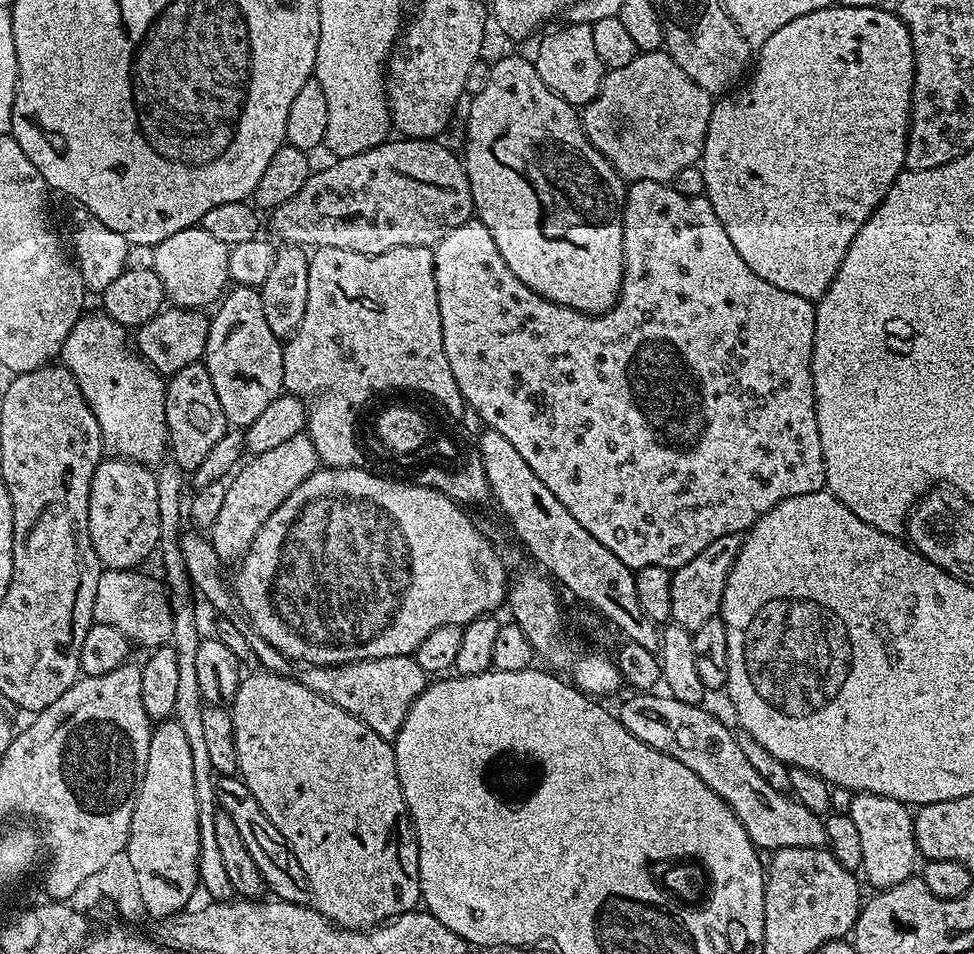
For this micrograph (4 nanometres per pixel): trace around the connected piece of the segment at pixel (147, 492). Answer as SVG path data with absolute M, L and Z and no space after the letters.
M119 458L101 459L100 465L94 470L94 478L90 482L88 498L88 533L92 548L96 552L101 565L105 569L135 569L151 552L157 551L159 542L159 510L158 486L156 473L151 467L136 464L133 460Z

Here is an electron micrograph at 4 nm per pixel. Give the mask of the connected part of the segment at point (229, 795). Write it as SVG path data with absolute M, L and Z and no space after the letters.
M236 774L220 776L215 781L215 788L219 811L230 814L230 822L234 822L254 866L258 866L267 891L277 900L285 900L291 904L308 904L312 898L312 891L308 888L304 868L298 866L292 859L288 843L281 838L280 829L273 826L270 818L266 818L262 806L258 806L258 798L254 798L254 794L250 794L244 781Z

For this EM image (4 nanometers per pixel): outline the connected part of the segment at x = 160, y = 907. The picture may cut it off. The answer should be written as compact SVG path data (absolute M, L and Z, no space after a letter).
M175 718L159 721L152 729L150 754L142 778L140 792L136 796L134 814L130 822L128 847L130 863L138 878L139 893L149 917L175 916L189 907L192 895L198 892L199 874L199 826L198 802L195 800L193 759L186 733Z

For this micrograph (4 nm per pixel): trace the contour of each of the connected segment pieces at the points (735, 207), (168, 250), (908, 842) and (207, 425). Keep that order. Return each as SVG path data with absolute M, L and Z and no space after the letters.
M833 6L814 10L782 26L758 49L760 57L757 60L755 57L754 67L751 69L752 77L751 72L747 77L748 85L745 88L737 87L731 94L721 95L713 103L708 119L708 133L704 135L704 195L707 196L718 222L722 222L726 238L734 242L734 250L738 250L742 262L746 262L746 266L750 266L750 270L754 270L758 278L766 278L770 286L778 286L778 290L798 294L813 302L828 293L830 282L838 274L838 266L842 266L842 258L846 258L846 250L850 250L850 242L854 242L854 234L862 230L862 226L870 218L870 214L874 214L882 198L886 198L898 174L905 171L904 155L908 141L908 122L912 119L912 83L916 67L914 50L906 26L895 11L887 12L886 8Z
M199 226L178 230L178 234L170 234L170 238L166 238L161 244L155 245L151 249L152 261L150 261L150 267L160 279L167 303L178 308L194 308L197 310L207 309L207 304L213 303L212 305L215 305L225 295L230 284L228 278L229 247L229 244L218 242L218 238L213 238L205 228Z
M857 792L852 797L852 805L847 814L854 818L854 826L858 829L862 846L863 879L868 879L873 889L893 888L903 880L913 879L915 872L912 871L918 868L918 853L912 826L913 813L909 805L882 794Z
M203 363L191 364L167 377L164 405L171 459L176 460L185 474L190 474L230 428L222 402L218 402L218 394L214 394L214 382L210 382L210 374Z

